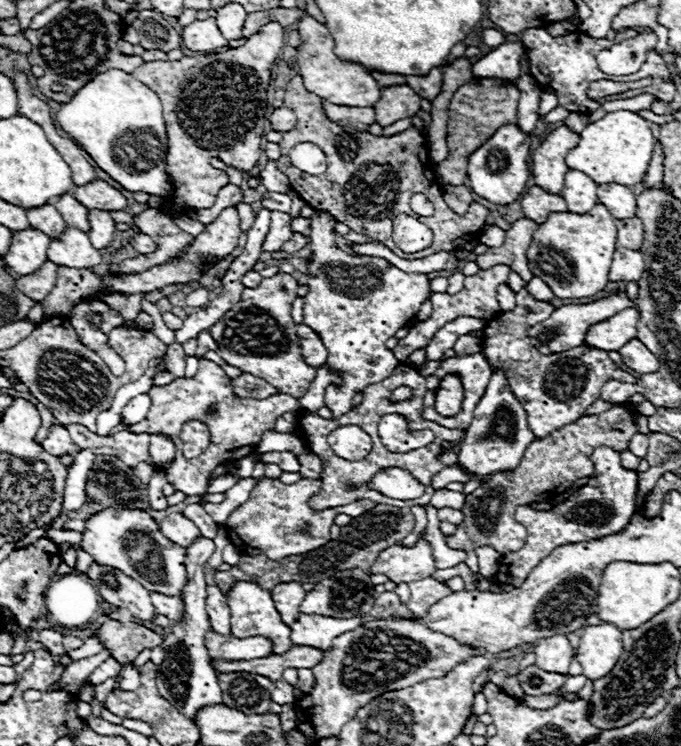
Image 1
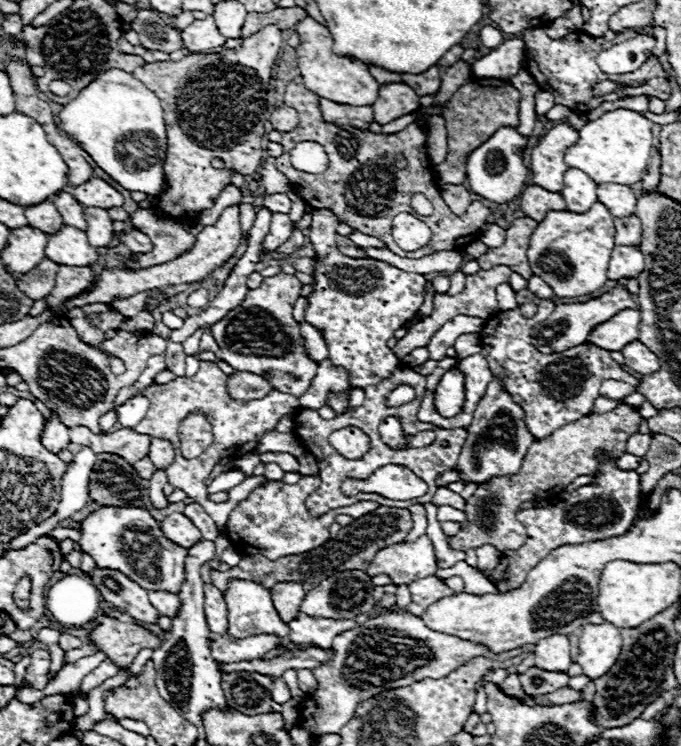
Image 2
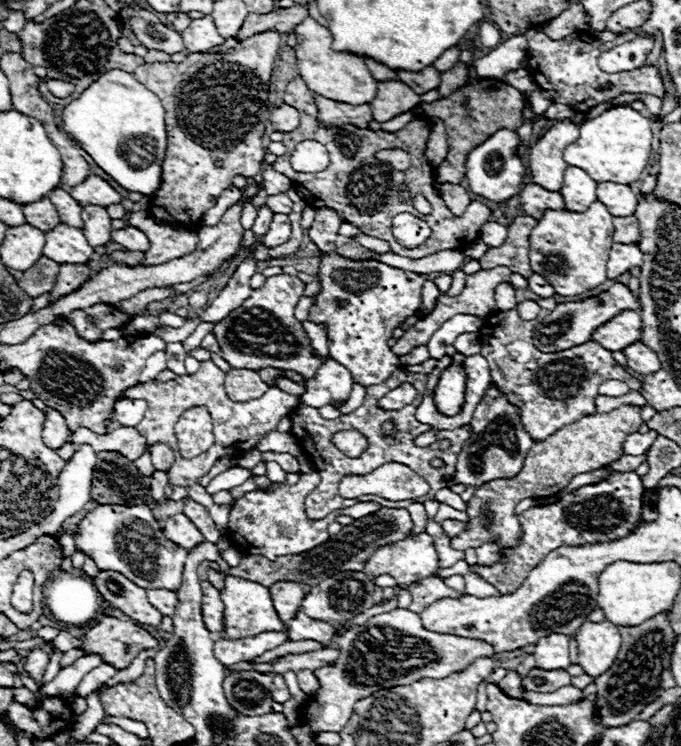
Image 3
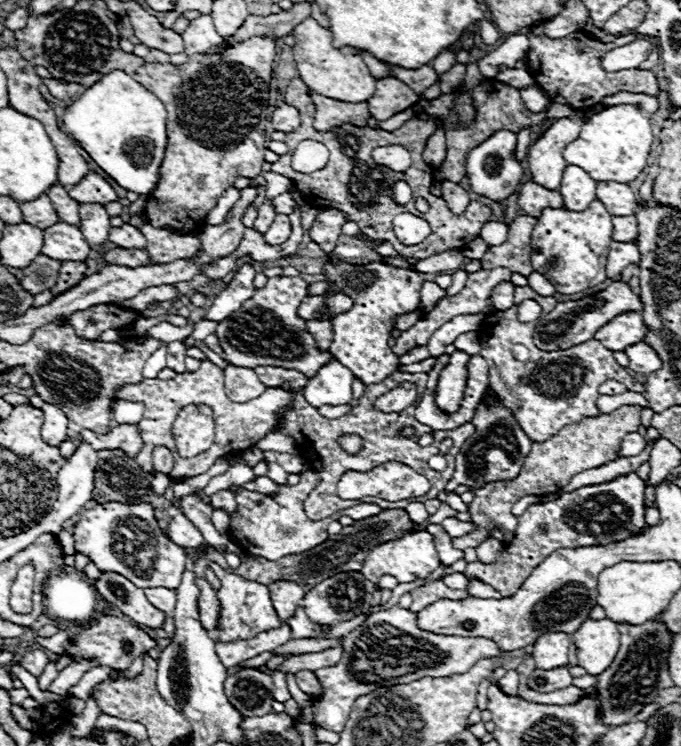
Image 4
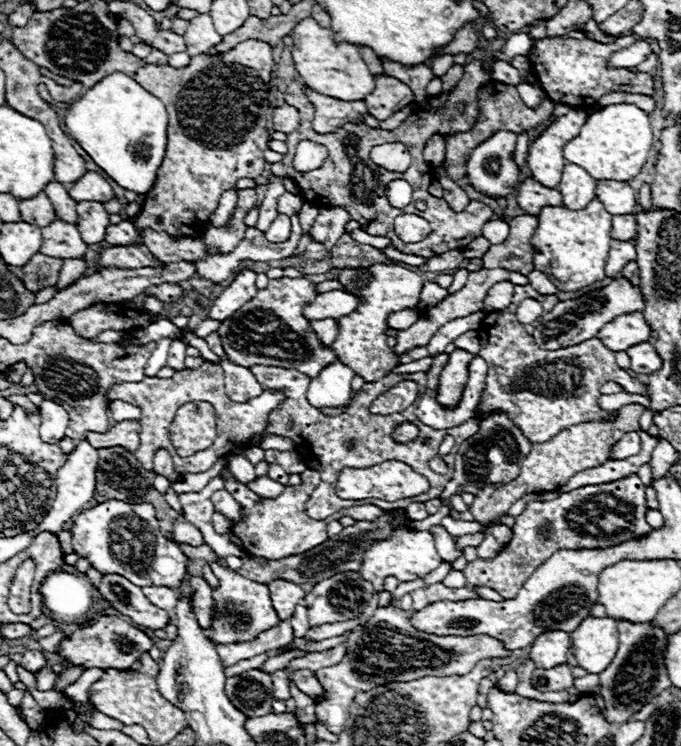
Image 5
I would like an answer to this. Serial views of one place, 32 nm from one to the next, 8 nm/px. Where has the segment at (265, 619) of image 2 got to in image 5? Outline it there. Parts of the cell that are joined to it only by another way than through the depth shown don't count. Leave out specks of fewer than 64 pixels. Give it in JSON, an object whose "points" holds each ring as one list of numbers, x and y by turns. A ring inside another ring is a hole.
{"points":[[210,564,210,566,212,566,212,572,216,574,216,578,220,580,220,586,212,590,214,616,212,616,210,628,204,630,204,634,214,644,226,646,226,644,238,644,238,642,254,640,260,632,264,632,264,630,268,630,280,622,276,610,272,608,272,600,270,600,270,592,268,592,266,584,246,580,238,572,230,570,230,568,222,568,220,564]]}

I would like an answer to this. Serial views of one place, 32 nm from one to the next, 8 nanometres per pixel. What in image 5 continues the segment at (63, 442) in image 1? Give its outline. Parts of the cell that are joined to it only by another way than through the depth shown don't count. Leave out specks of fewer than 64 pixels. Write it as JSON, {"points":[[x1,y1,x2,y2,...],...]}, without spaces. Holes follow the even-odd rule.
{"points":[[44,398,42,404,40,404,40,416,42,416,40,438,44,442,58,444,64,438,64,432,66,432,66,426,68,426,66,410,60,404,56,404,54,400]]}

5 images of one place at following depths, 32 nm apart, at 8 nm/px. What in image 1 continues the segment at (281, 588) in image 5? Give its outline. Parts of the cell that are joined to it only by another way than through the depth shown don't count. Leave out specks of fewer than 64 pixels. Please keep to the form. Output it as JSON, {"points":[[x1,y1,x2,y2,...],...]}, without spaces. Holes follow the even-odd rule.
{"points":[[282,582,272,588,272,600,286,624,292,624,300,614,300,602,304,600,304,596,306,592,298,582]]}

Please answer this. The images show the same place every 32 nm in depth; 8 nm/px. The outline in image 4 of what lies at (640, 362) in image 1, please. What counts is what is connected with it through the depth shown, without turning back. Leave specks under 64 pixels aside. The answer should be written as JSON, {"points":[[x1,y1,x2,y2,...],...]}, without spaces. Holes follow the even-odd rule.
{"points":[[646,342,634,344,630,348,624,350,630,358,630,368,638,374,652,374,656,370,662,368,662,360,658,358,658,354,654,352,652,346,648,346]]}

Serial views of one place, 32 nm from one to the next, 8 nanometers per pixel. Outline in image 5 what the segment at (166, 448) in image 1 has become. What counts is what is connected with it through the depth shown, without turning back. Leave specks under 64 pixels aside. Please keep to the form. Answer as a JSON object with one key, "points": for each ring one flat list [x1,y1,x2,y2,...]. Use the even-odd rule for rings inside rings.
{"points":[[166,450,156,452,156,456,154,456,154,472,166,476,170,482,180,480,180,474,174,474,174,464,172,464,172,458,170,458,170,454]]}

